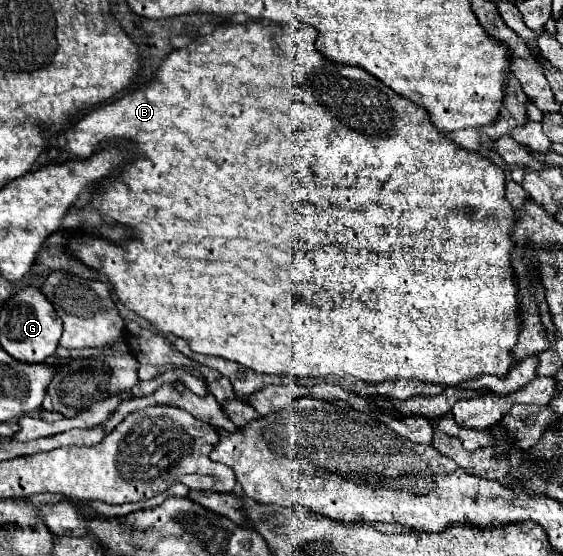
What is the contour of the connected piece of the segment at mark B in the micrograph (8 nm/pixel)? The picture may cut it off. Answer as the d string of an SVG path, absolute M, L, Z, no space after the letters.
M261 22L221 26L199 42L171 52L149 86L83 114L71 130L64 132L67 146L63 158L89 158L89 154L97 151L97 143L124 139L134 142L137 152L125 162L123 174L103 180L101 190L98 183L90 200L77 207L83 214L83 224L99 226L103 218L105 222L127 224L135 234L123 246L77 236L73 240L81 238L83 242L69 246L71 254L83 264L99 272L103 270L121 304L155 324L161 332L185 338L193 352L235 360L257 374L291 374L301 378L351 374L367 384L407 378L443 386L459 386L485 374L505 378L513 366L511 350L523 328L517 298L519 286L511 266L511 252L515 248L513 228L519 216L505 198L505 172L483 154L465 150L445 138L431 124L431 116L423 106L397 96L363 68L327 60L315 50L315 38L317 30L301 22L285 26Z

